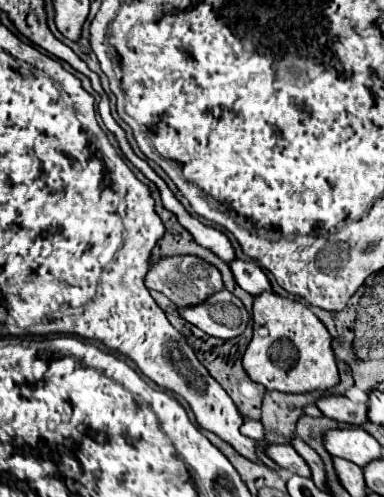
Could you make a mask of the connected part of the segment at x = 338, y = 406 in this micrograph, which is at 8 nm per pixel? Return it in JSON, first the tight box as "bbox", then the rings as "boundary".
{"bbox":[316,395,368,427],"boundary":[[[330,395],[330,397],[320,399],[316,405],[326,417],[336,419],[340,423],[356,425],[356,427],[368,423],[368,407],[360,403],[352,403],[348,397]]]}

